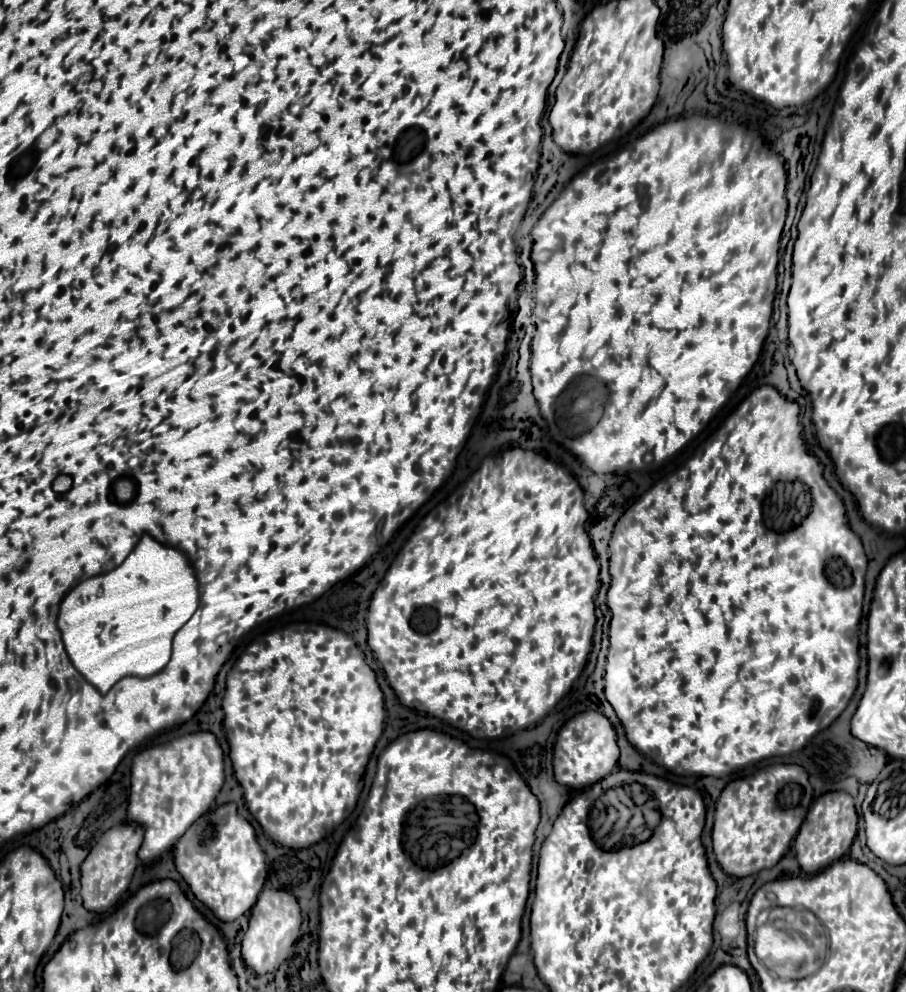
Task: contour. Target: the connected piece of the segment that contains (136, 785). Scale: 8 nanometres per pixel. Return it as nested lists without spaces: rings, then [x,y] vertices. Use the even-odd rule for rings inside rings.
[[[202,730],[184,734],[166,744],[158,744],[140,752],[132,764],[132,786],[128,798],[128,820],[140,822],[146,828],[144,842],[138,850],[138,858],[142,862],[152,862],[166,850],[170,850],[174,842],[210,808],[210,804],[214,802],[216,794],[222,788],[222,782],[224,782],[224,758],[222,748],[218,746],[216,736],[212,732]]]

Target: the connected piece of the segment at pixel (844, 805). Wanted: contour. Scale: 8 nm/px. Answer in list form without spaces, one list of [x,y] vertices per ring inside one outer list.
[[[826,792],[820,798],[816,798],[816,802],[808,810],[806,820],[800,826],[800,832],[794,840],[794,850],[796,850],[796,858],[798,858],[800,868],[806,874],[816,874],[824,866],[842,858],[850,850],[850,844],[856,836],[856,830],[858,830],[856,824],[858,824],[858,814],[854,808],[854,798],[850,794]]]

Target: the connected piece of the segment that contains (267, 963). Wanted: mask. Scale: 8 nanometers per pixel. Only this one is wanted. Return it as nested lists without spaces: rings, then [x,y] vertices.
[[[264,888],[260,892],[258,902],[252,908],[250,914],[250,926],[248,932],[242,940],[242,958],[244,962],[256,972],[256,974],[266,974],[272,972],[276,966],[280,966],[284,960],[292,956],[292,944],[298,938],[302,924],[300,916],[300,906],[292,894],[286,890],[274,890],[274,888]]]

